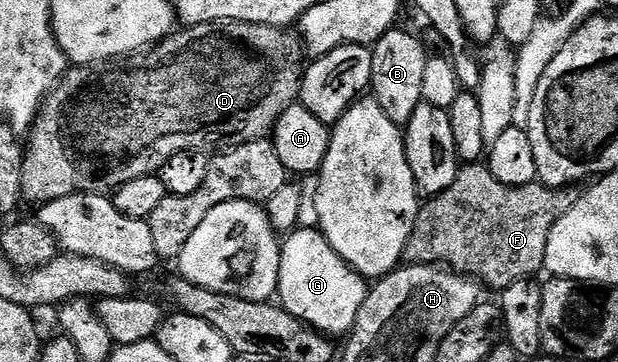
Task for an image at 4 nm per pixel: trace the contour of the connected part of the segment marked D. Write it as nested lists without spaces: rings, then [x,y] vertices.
[[[219,20],[218,22],[181,27],[179,30],[173,30],[170,35],[151,45],[147,50],[141,50],[131,56],[117,59],[115,62],[105,63],[103,66],[69,67],[55,90],[44,100],[40,113],[32,124],[31,132],[27,133],[28,144],[26,143],[24,148],[24,165],[22,166],[22,197],[27,203],[29,200],[33,206],[39,206],[79,192],[111,194],[116,191],[118,186],[130,182],[133,178],[159,173],[160,167],[170,158],[174,158],[174,154],[203,152],[209,147],[207,144],[235,146],[255,140],[269,139],[280,115],[290,105],[299,101],[305,67],[306,49],[303,39],[295,31],[254,22],[234,22],[233,20]]]

